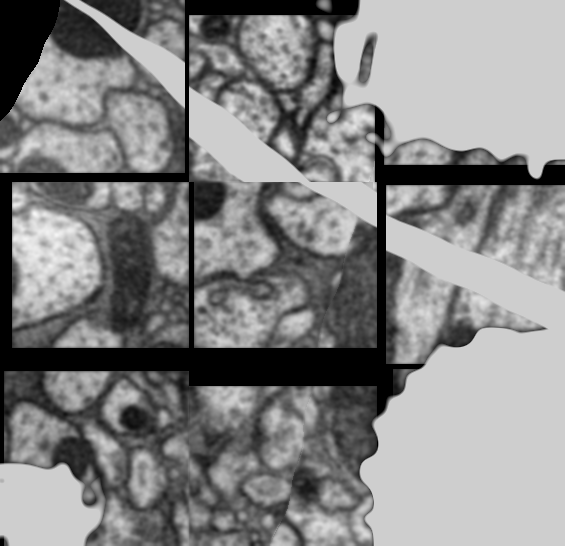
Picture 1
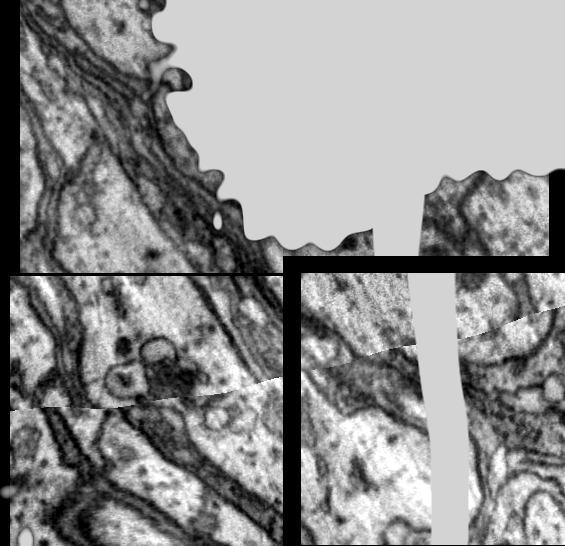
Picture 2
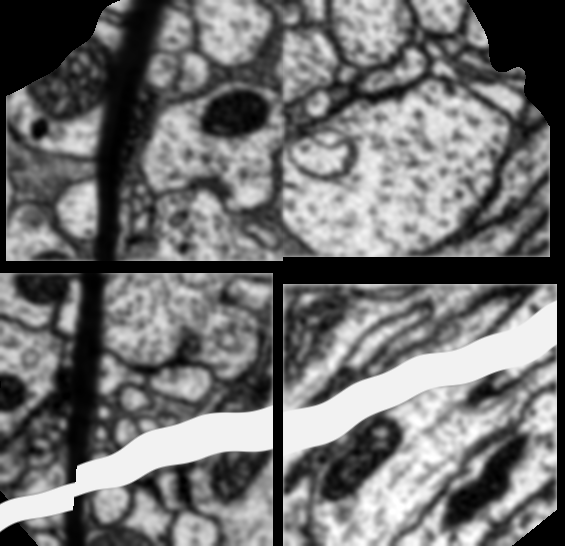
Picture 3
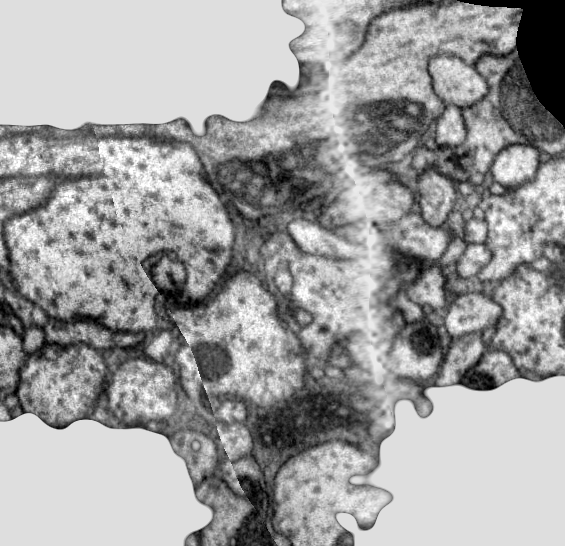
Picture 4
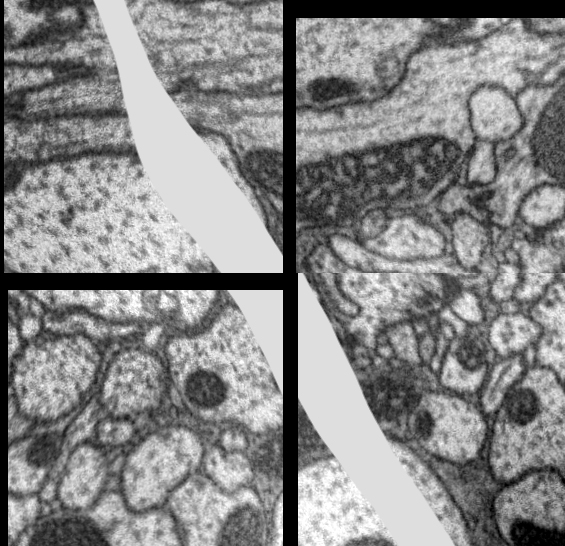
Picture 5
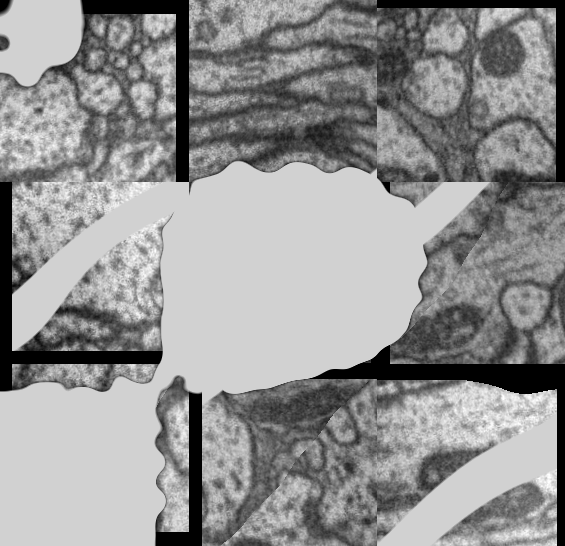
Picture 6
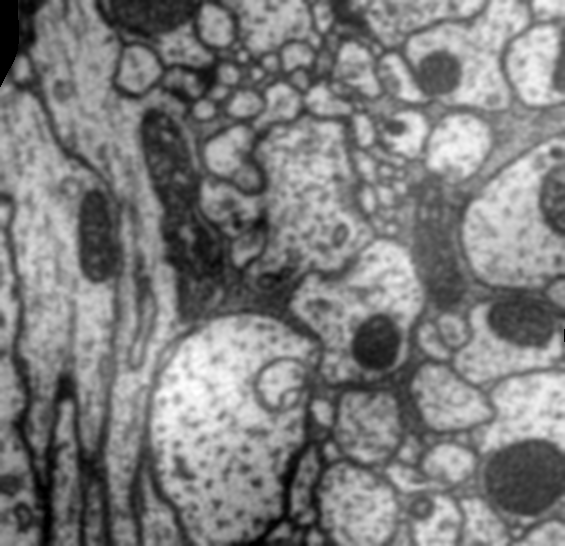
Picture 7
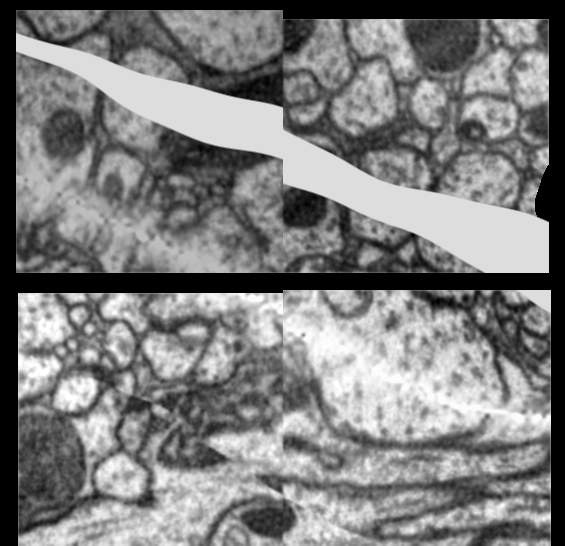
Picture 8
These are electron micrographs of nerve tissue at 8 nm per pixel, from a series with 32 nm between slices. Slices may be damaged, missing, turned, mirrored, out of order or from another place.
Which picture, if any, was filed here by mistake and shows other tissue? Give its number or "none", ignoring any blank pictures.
2

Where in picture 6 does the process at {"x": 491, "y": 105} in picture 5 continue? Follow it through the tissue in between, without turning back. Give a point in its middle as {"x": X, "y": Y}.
{"x": 525, "y": 305}

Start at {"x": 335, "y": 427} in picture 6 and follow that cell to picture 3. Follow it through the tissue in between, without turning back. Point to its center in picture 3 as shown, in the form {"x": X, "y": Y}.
{"x": 253, "y": 295}

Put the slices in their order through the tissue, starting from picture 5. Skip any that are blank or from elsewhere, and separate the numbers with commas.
5, 4, 1, 8, 7, 3, 6

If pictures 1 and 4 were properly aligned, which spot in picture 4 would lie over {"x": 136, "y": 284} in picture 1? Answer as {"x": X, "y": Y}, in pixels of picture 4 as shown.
{"x": 324, "y": 407}

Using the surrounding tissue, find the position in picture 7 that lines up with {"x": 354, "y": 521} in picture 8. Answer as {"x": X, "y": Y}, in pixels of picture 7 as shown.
{"x": 78, "y": 377}

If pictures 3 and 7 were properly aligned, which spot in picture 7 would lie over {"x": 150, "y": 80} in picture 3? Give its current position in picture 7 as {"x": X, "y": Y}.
{"x": 452, "y": 314}

